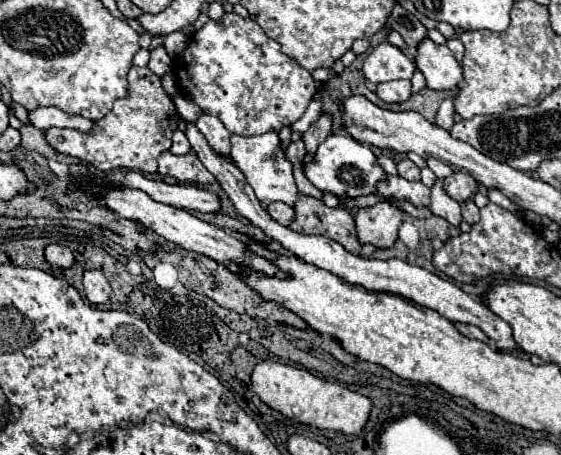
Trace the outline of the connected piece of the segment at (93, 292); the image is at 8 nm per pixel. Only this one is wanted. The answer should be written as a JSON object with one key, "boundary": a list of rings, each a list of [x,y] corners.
{"boundary":[[[90,269],[84,273],[84,293],[86,293],[90,303],[94,303],[94,305],[106,303],[110,297],[110,291],[112,291],[110,283],[102,275],[102,271]]]}

